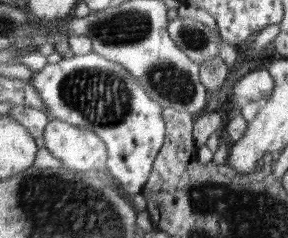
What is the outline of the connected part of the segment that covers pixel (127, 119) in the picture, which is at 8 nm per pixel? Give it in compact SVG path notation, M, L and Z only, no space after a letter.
M92 51L86 55L62 57L55 64L47 63L44 69L38 71L30 80L30 84L34 85L40 98L42 98L42 102L46 104L45 111L48 115L80 128L94 131L106 143L108 160L106 160L105 171L111 181L114 181L121 189L133 196L143 192L144 184L147 183L152 167L154 167L155 157L166 140L167 129L163 117L163 105L152 99L147 90L144 89L144 85L140 85L140 81L136 79L135 75L129 73L123 65L110 61Z

